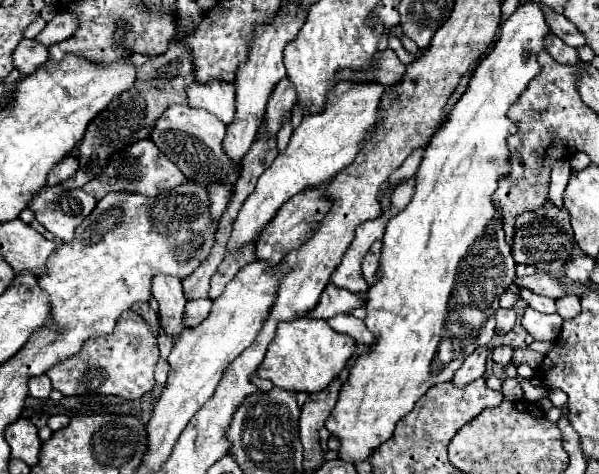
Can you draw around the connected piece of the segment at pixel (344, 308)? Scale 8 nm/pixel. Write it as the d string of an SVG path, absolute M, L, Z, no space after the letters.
M328 284L328 288L322 292L322 298L320 298L318 306L310 312L310 316L328 320L336 314L348 314L354 308L362 308L362 306L366 306L366 300L360 298L358 294L354 294L350 290L334 288L332 284Z

